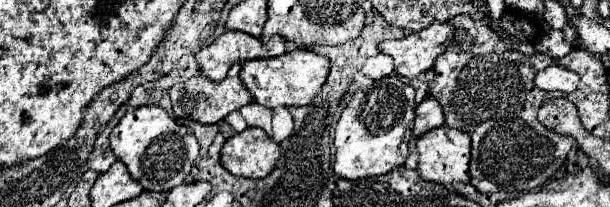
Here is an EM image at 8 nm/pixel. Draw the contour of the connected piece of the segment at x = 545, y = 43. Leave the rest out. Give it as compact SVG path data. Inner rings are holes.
M548 30L546 34L542 34L536 40L534 48L536 48L536 52L544 52L544 54L554 56L554 58L562 58L572 50L572 46L564 40L560 30Z

